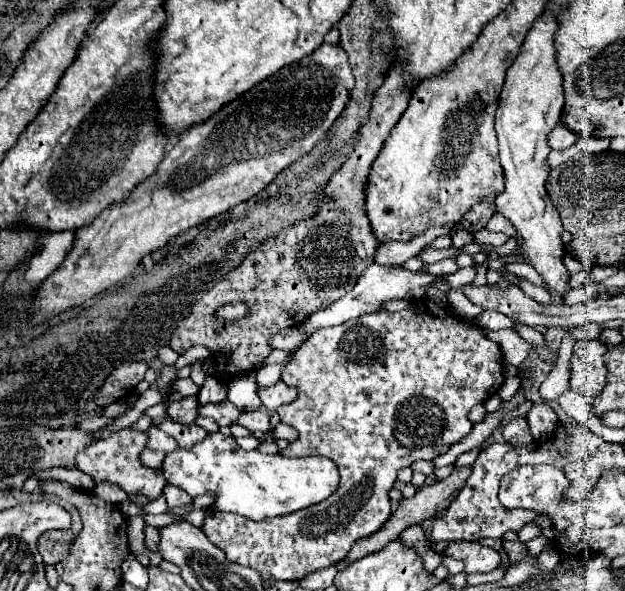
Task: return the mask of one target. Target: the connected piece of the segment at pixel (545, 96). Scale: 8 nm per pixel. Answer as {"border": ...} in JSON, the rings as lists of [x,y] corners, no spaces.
{"border":[[[538,17],[534,27],[526,35],[520,55],[514,59],[506,73],[506,83],[498,101],[496,111],[496,133],[500,163],[504,167],[506,189],[496,197],[496,211],[502,213],[518,231],[518,237],[524,243],[518,243],[512,255],[502,257],[504,263],[510,263],[514,257],[524,257],[524,263],[534,267],[544,279],[548,291],[554,291],[560,299],[570,293],[570,271],[564,267],[562,257],[566,253],[560,239],[562,223],[558,209],[552,205],[546,193],[546,179],[550,173],[548,167],[548,135],[558,125],[564,91],[562,77],[554,61],[554,37],[556,17]]]}

